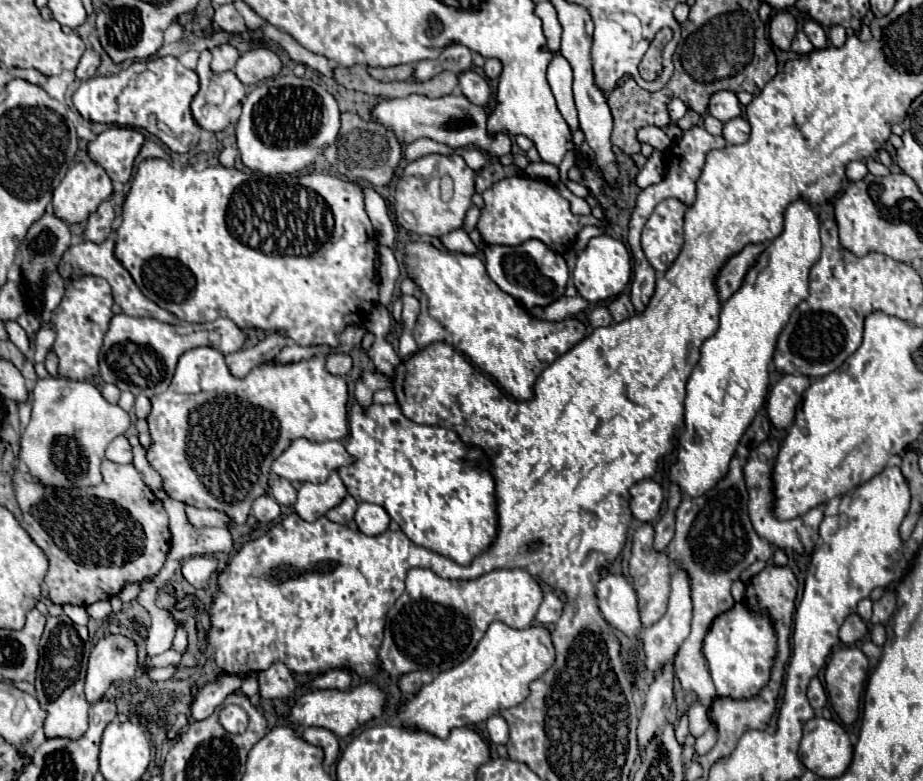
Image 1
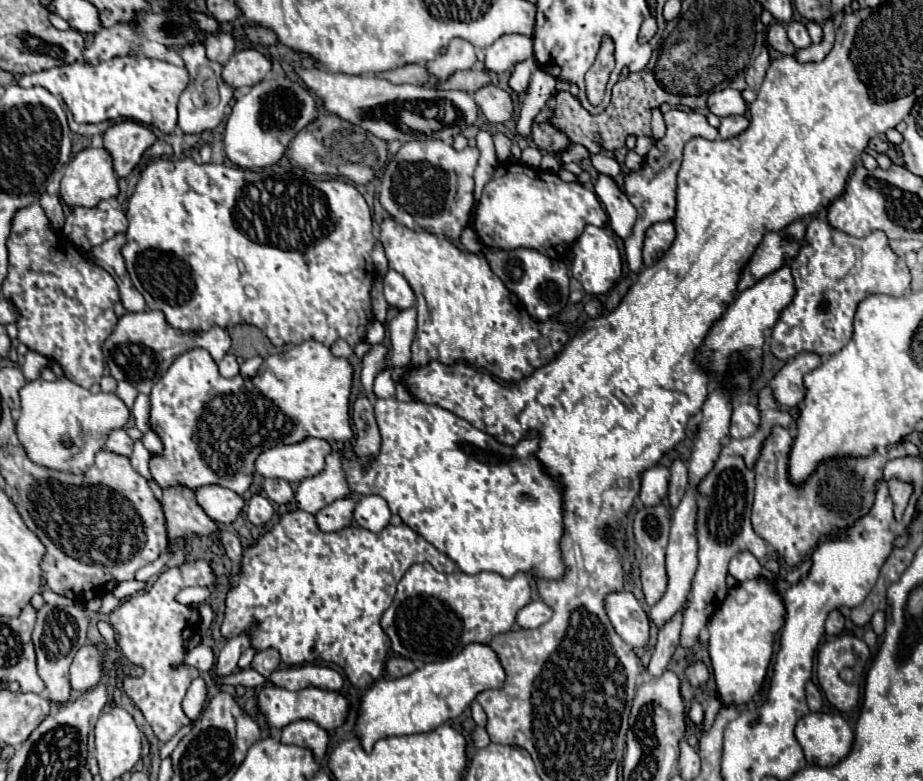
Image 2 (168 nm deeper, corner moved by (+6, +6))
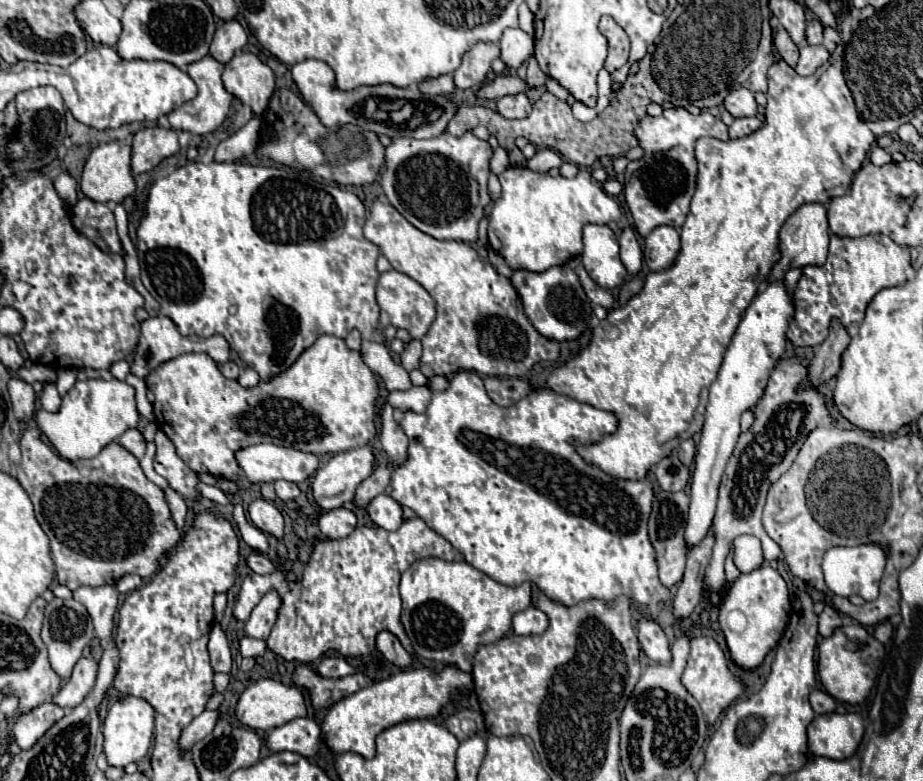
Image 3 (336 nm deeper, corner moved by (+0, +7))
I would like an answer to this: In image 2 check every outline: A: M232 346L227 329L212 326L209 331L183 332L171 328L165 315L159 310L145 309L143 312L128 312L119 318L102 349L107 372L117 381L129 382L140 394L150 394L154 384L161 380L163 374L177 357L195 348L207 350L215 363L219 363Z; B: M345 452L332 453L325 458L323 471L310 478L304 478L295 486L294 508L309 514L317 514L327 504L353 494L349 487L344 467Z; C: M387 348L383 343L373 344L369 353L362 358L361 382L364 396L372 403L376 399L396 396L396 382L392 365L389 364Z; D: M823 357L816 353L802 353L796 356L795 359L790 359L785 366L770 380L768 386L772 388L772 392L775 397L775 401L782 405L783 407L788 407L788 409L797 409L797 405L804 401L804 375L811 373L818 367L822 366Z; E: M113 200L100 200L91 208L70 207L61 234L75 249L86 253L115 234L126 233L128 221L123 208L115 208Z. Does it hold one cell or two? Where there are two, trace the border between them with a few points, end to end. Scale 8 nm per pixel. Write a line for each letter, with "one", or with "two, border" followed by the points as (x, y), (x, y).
A: one
B: one
C: two, border (389, 364), (372, 381), (372, 391), (376, 398)
D: one
E: one

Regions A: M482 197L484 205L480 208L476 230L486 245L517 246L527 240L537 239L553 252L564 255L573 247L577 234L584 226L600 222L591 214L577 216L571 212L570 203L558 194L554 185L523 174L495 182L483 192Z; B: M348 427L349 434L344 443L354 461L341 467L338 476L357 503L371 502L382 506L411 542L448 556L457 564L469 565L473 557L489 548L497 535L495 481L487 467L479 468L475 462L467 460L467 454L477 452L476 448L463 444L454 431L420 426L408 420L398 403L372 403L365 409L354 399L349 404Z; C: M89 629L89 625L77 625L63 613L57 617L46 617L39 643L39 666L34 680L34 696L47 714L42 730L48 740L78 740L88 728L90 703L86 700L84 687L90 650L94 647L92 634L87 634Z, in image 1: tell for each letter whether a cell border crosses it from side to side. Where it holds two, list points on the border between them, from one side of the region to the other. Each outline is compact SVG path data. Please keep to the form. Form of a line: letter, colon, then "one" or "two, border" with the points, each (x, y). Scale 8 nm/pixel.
A: one
B: one
C: one

